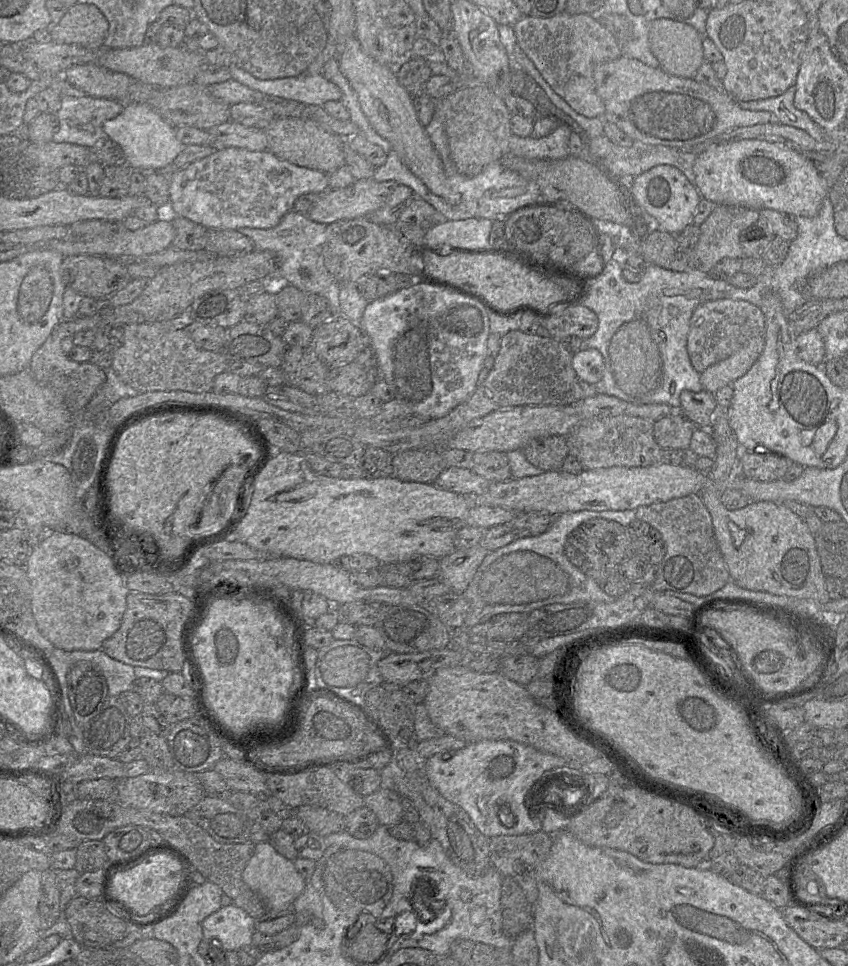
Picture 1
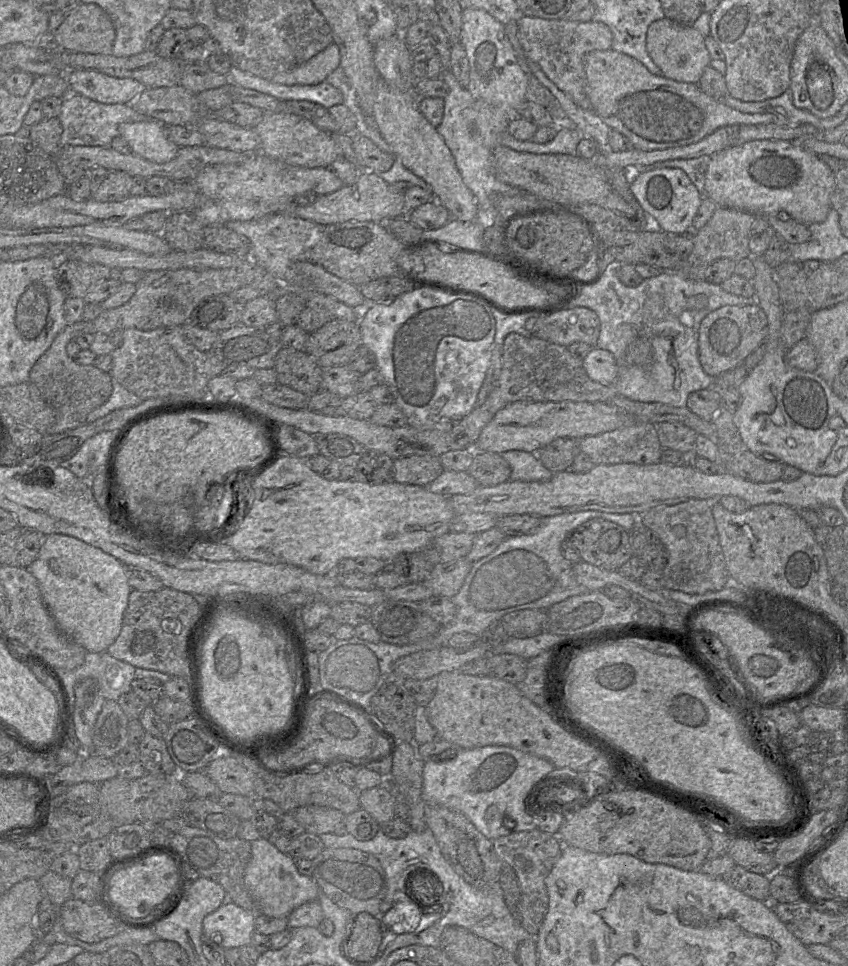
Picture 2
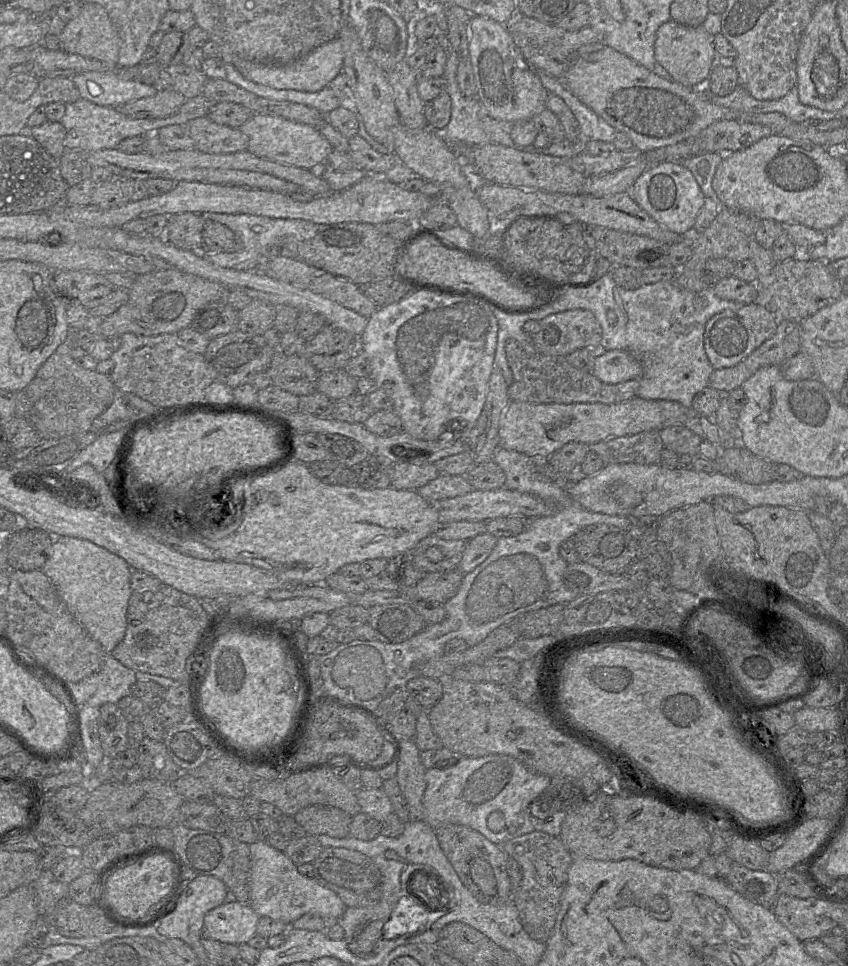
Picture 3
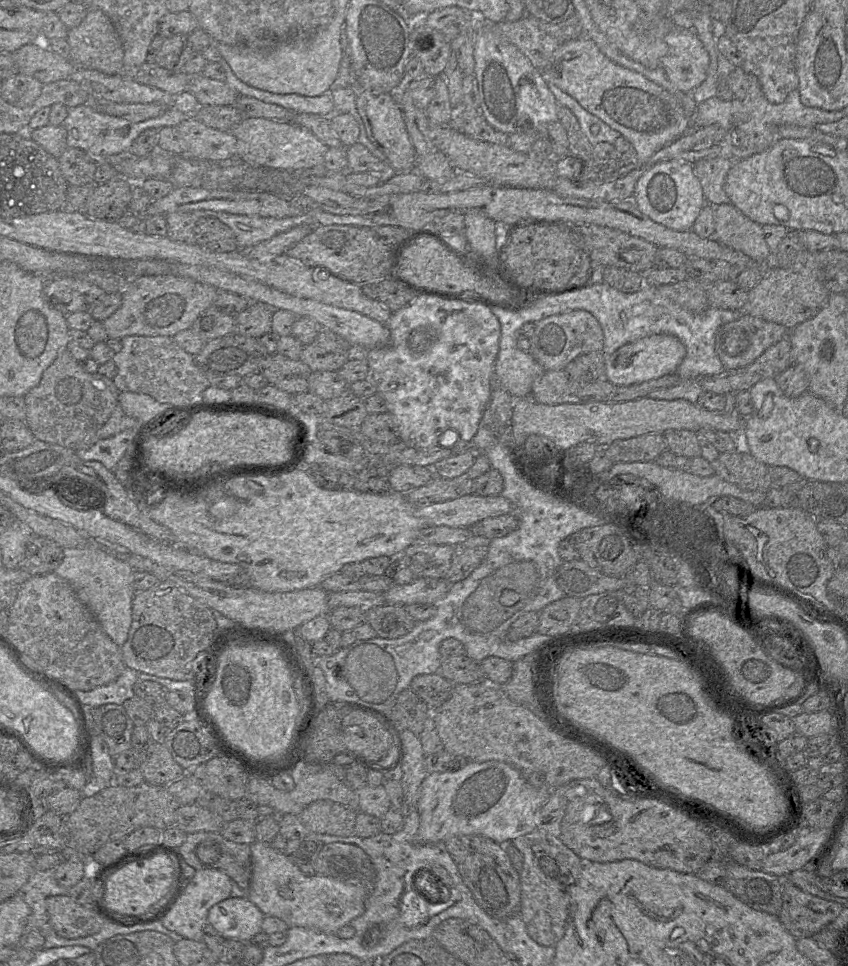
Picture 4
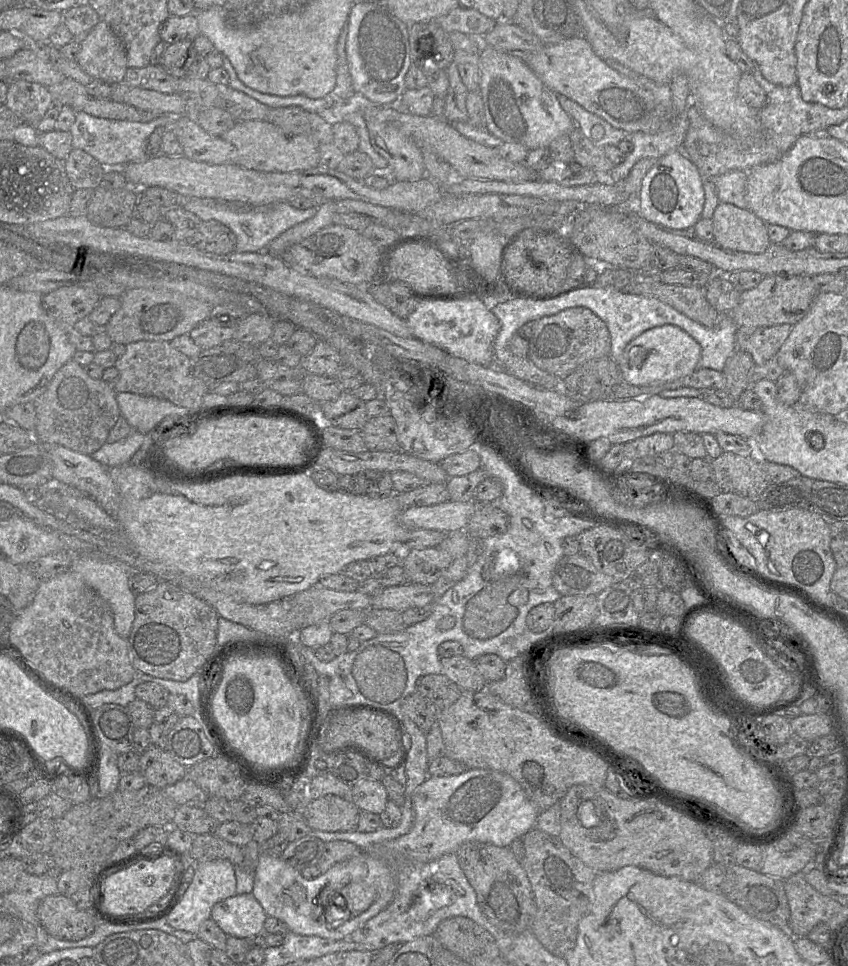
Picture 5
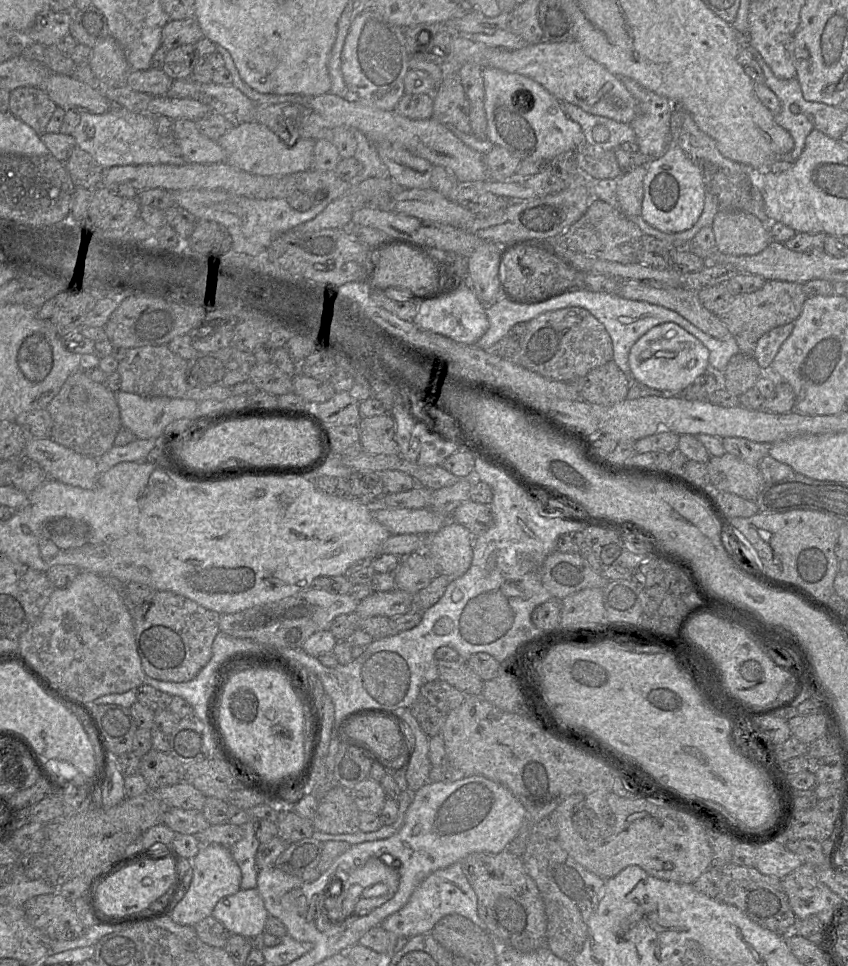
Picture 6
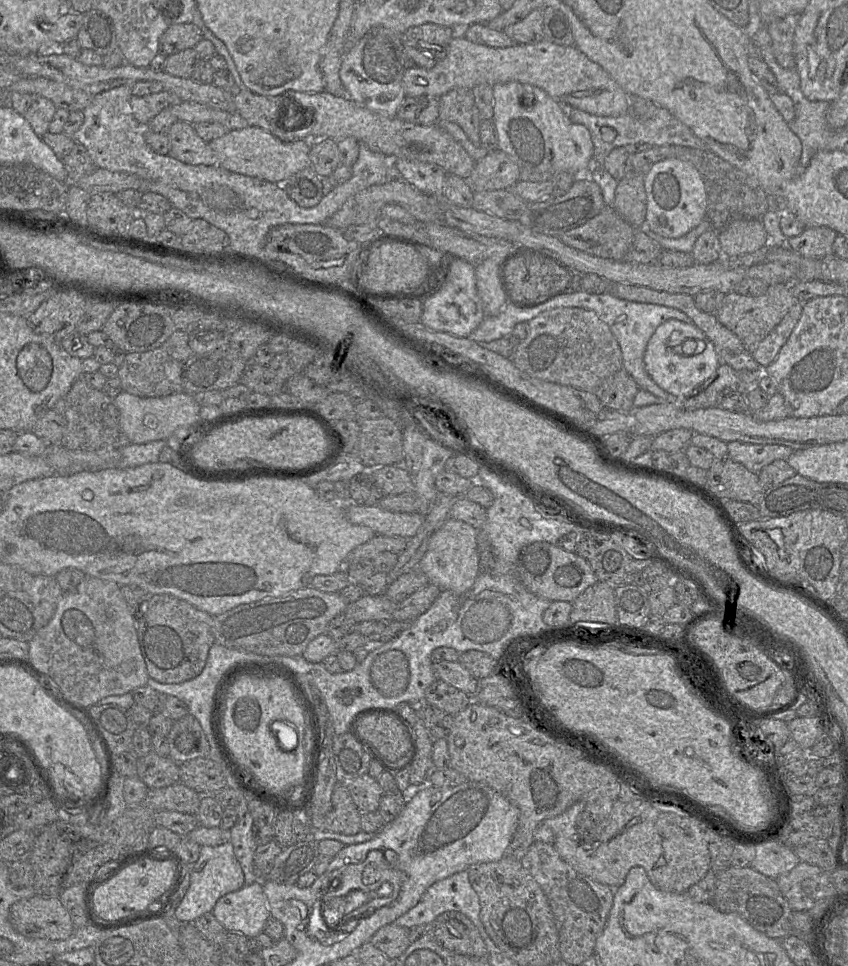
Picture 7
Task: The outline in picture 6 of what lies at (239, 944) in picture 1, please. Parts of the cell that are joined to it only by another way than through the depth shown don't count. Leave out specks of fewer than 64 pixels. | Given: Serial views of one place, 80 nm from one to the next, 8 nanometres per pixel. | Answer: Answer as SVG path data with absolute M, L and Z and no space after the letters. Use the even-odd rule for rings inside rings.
M256 888L242 890L219 900L212 916L218 920L230 935L254 938L265 932L269 913L263 898Z

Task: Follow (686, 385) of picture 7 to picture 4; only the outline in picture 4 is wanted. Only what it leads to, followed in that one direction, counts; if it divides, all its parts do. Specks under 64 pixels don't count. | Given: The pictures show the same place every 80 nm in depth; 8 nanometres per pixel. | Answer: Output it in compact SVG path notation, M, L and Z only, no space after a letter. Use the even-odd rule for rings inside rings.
M650 335L627 343L610 355L605 355L606 379L616 385L631 385L675 373L686 355L686 348L675 336Z

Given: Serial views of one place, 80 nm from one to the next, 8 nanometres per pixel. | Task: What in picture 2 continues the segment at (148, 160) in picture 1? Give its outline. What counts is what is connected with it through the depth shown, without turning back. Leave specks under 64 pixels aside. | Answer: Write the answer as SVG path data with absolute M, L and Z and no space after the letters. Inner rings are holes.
M156 120L123 123L119 136L127 141L133 154L156 163L169 162L179 150L167 138L165 126Z

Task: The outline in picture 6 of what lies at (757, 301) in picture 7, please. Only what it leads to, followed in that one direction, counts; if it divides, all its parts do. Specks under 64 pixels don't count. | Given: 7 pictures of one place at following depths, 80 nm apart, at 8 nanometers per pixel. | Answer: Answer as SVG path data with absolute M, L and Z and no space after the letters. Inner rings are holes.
M768 280L760 290L749 294L735 295L728 307L718 316L735 338L740 352L752 355L757 341L764 334L798 319L807 298L802 284Z

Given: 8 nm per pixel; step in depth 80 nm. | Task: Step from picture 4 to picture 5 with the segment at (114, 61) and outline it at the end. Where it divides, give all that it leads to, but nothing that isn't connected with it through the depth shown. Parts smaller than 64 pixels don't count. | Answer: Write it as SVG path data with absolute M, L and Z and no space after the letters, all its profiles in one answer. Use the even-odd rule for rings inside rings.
M101 20L80 42L77 64L96 81L121 83L128 65L124 44Z

